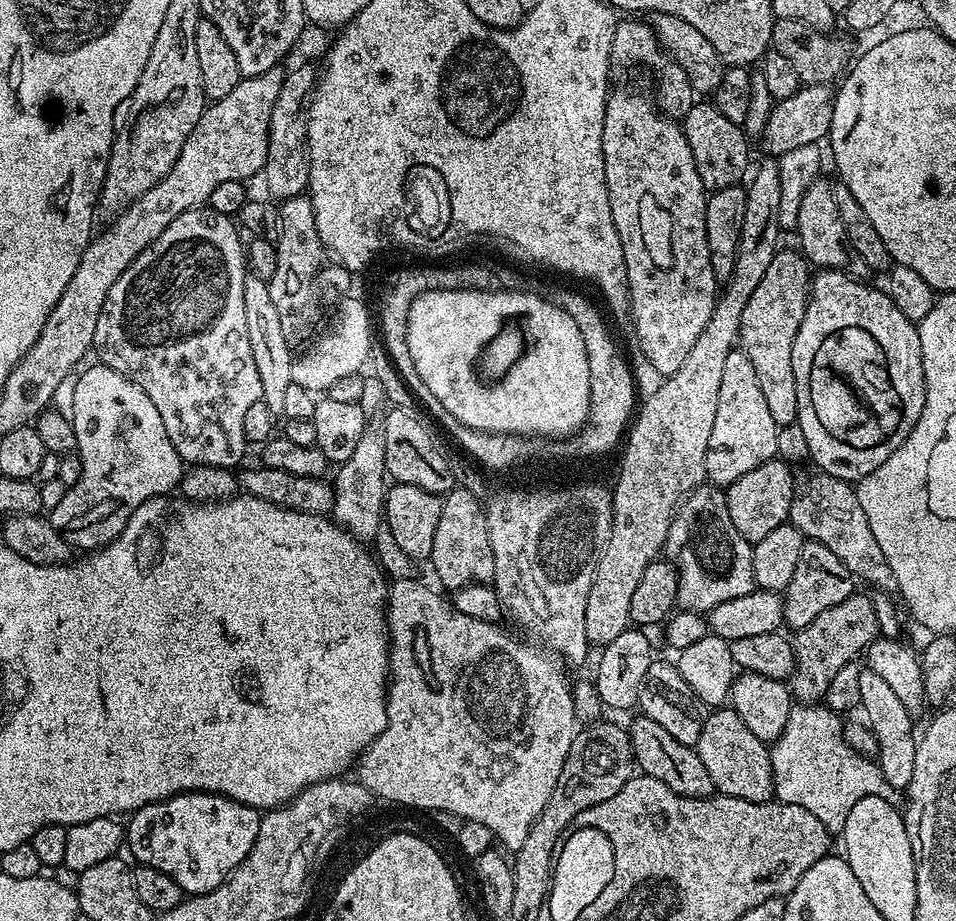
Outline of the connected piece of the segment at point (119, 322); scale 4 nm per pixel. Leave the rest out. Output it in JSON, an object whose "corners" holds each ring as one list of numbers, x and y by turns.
{"corners":[[207,206,191,208,186,214,174,218,174,222,170,222,170,226,162,230,159,238,149,248,142,250,142,254,138,254,134,262,130,262,122,278,118,278,114,286,110,286,110,294,106,294,106,302,102,302,102,314,98,314,98,330,94,330,94,352,95,355,100,355,97,356,99,363,110,370,118,370,118,374,125,376,131,383,136,383,146,394,146,398,154,402,154,410,158,410,174,450,188,466,209,464,219,468,235,469,236,464,243,465,244,451,249,451,250,448,242,430,244,418,250,406,262,400,262,381,259,380,258,369,254,366,250,337,246,335,246,306,242,302,242,286,246,275,246,248,242,240,240,244,240,236,232,223,234,223,233,217,218,214]]}

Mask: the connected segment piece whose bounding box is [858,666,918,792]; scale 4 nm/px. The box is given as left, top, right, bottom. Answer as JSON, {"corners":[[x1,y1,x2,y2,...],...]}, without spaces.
{"corners":[[863,667,859,672,858,686,860,693,860,710,864,712,864,720,873,732,876,742,876,761,883,772,883,777,893,788,893,791,905,791,914,776,915,755,917,754,917,733,914,730,913,713,906,710,906,706,899,701,889,685,870,667]]}

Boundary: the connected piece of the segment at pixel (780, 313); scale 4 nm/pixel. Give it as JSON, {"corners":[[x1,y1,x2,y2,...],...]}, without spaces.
{"corners":[[777,251,774,262,766,266,766,274,754,294,750,294,750,302,746,302,746,310,742,310,742,322,738,333,738,348,750,358,750,366,754,366,754,374,758,374,758,386,762,388,762,398,766,398,766,406,774,422,778,426,796,424,798,414,798,386,794,386,794,362,792,351,794,350,794,338,798,334,798,326,806,314,808,305,808,290,810,287,810,265,799,251]]}

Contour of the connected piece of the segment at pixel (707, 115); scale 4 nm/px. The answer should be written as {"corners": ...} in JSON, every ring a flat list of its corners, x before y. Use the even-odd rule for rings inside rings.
{"corners":[[693,103,691,110,684,115,682,127,686,134,686,142,690,146,690,154,694,154,694,166,698,170,698,178,702,178,705,189,725,188,731,184,740,184,745,179,749,171,750,141,744,135,743,127,730,122,730,118,723,117,715,103],[744,171,746,171,745,176]]}

